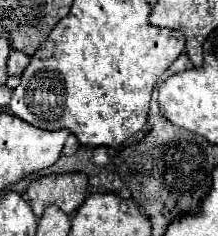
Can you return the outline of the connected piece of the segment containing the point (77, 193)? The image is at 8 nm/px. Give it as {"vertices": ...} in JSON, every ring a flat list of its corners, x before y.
{"vertices":[[85,173,47,175,29,185,27,201,37,217,41,217,49,205,57,205,67,215,71,215,87,199,88,189,89,183]]}

